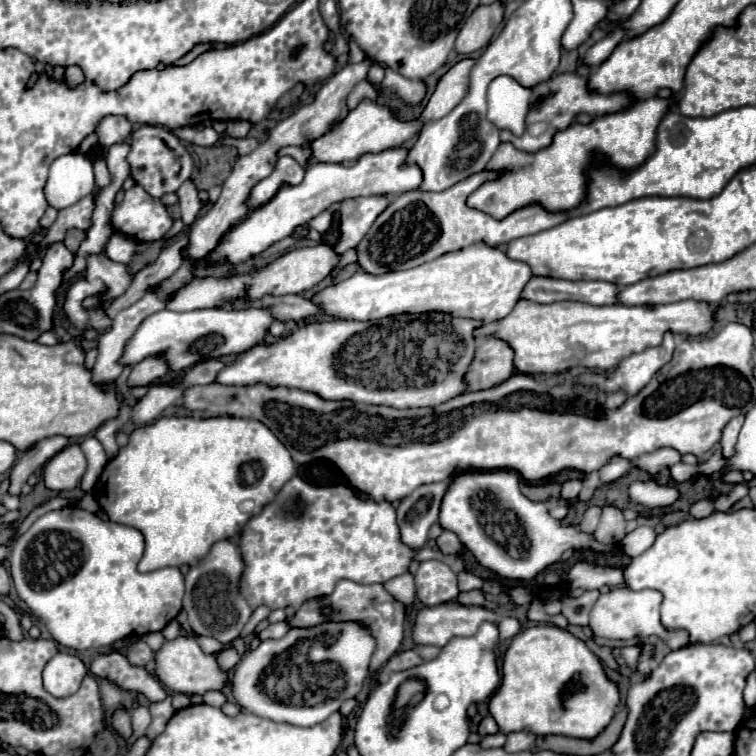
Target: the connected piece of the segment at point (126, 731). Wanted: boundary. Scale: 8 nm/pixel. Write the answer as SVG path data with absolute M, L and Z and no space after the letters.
M118 708L112 714L112 728L124 738L128 740L132 736L132 720L130 720L130 712L126 708Z

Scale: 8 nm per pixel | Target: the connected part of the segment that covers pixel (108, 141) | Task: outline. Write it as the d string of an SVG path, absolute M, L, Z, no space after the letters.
M104 116L96 128L98 144L102 148L124 142L130 134L132 134L132 124L124 116Z

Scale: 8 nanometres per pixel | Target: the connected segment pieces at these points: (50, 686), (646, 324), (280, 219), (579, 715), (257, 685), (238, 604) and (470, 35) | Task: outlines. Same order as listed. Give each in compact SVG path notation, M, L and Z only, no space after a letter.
M58 652L44 668L44 688L56 698L72 696L80 688L86 674L88 670L78 656Z
M518 300L514 310L490 324L482 324L480 328L474 330L476 340L488 340L490 336L504 340L510 344L514 350L514 368L522 374L554 374L554 372L564 372L572 366L584 366L584 368L612 368L618 364L618 360L642 352L650 346L658 346L662 342L664 332L672 330L674 334L686 334L686 336L700 336L706 334L712 324L714 324L714 314L716 306L710 304L698 304L694 300L682 300L674 304L662 304L654 308L634 308L634 306L622 306L622 304L612 304L612 306L592 306L592 304L582 304L582 302L554 302L554 304L538 304L532 300Z
M388 148L378 154L364 154L358 160L358 164L350 168L342 164L328 164L328 162L310 164L302 184L280 188L280 192L266 206L248 212L246 218L224 236L222 244L218 244L218 248L210 256L206 256L206 260L202 260L202 264L198 266L208 266L210 262L220 262L224 258L228 260L228 264L246 262L254 254L266 250L270 244L290 236L296 226L308 224L308 220L318 216L322 210L346 198L374 196L374 194L398 196L402 192L416 190L422 184L422 170L418 168L418 164L408 164L406 156L408 156L408 148Z
M534 626L514 636L502 662L502 684L490 698L490 714L494 716L504 734L524 730L536 736L560 734L592 740L606 728L606 724L610 724L618 704L618 684L606 676L600 658L586 646L584 640L558 626Z
M326 622L314 628L292 628L284 638L264 640L258 648L250 650L234 668L230 690L236 704L258 718L310 728L324 722L332 712L340 710L346 698L358 694L368 676L368 664L374 648L374 638L358 622Z
M220 540L216 542L206 558L186 574L186 592L184 592L184 610L188 614L188 624L196 634L216 638L224 646L230 646L232 640L240 638L244 624L248 622L252 608L238 590L238 580L242 574L242 558L234 542Z
M500 2L478 6L466 20L464 28L460 30L454 50L462 56L468 56L472 52L486 48L496 26L502 22L502 16L504 16L504 8Z

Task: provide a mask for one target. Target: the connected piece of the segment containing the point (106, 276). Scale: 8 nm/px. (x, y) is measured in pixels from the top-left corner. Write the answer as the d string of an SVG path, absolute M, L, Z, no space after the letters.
M102 254L88 256L88 278L92 278L92 276L100 278L108 286L106 296L102 296L104 300L122 296L132 282L132 276L128 274L124 264L116 264L116 262L108 260L106 256L102 258Z

